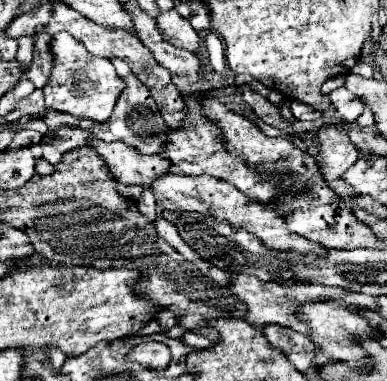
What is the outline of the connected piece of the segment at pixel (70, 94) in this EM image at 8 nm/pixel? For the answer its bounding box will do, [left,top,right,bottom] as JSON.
[42,32,124,122]

